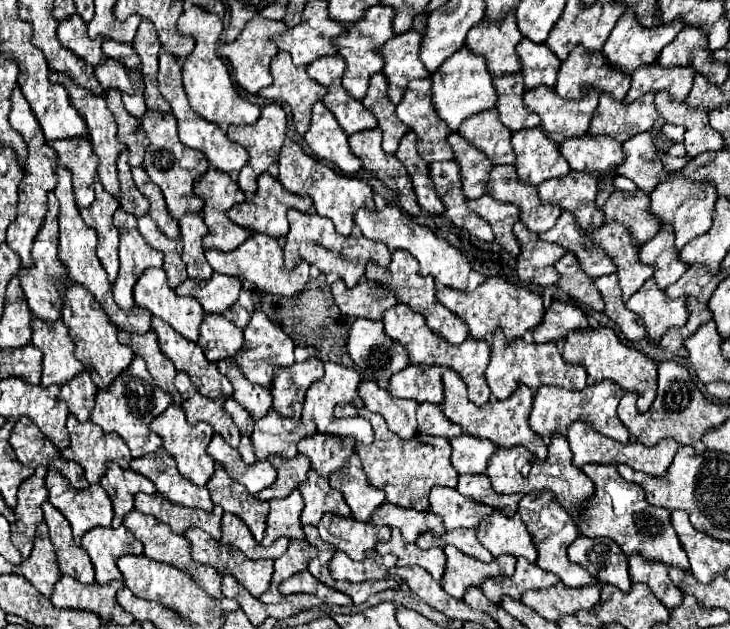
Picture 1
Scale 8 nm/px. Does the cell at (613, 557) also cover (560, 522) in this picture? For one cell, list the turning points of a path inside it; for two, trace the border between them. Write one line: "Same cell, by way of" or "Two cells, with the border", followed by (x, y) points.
Two cells, with the border (581, 534), (568, 547), (568, 557), (574, 563), (579, 563), (582, 567), (585, 567), (585, 570), (588, 570), (588, 573), (599, 581), (599, 584)

